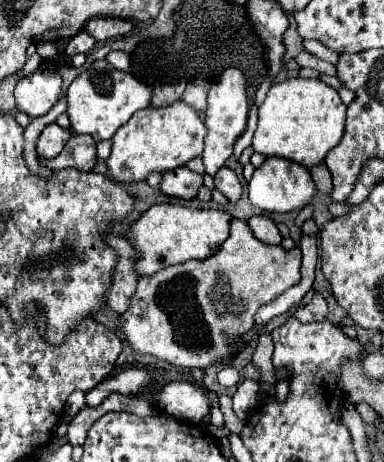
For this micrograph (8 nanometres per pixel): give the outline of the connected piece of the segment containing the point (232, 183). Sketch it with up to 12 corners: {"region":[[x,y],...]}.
{"region":[[230,167],[214,175],[216,187],[236,203],[242,195],[236,173]]}

